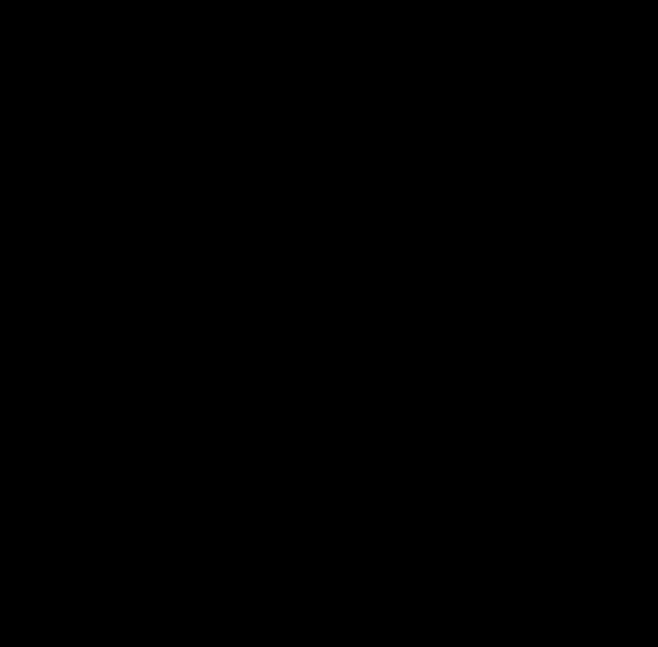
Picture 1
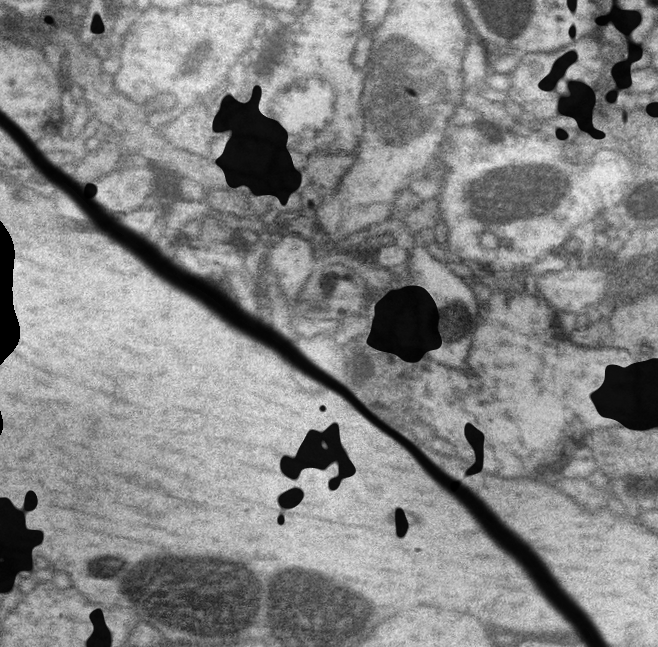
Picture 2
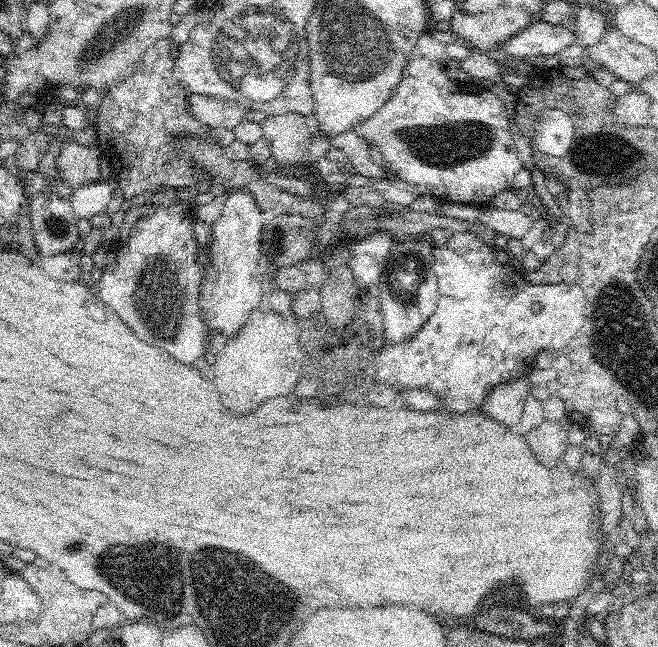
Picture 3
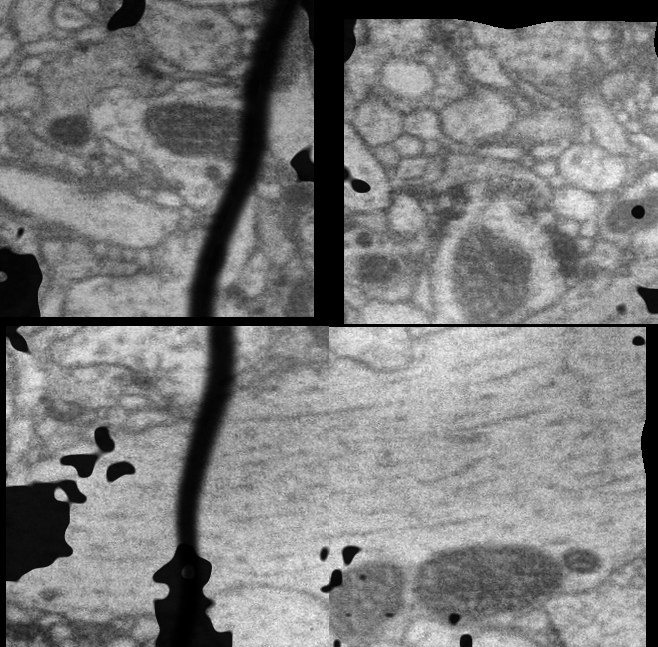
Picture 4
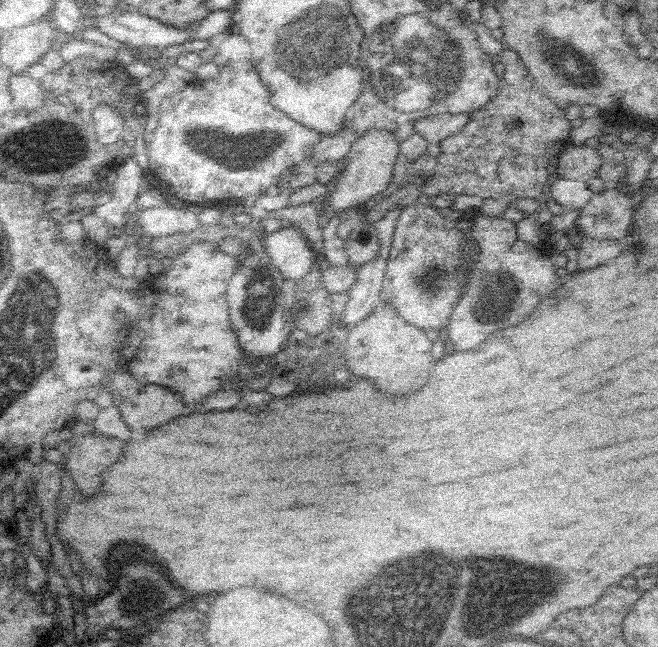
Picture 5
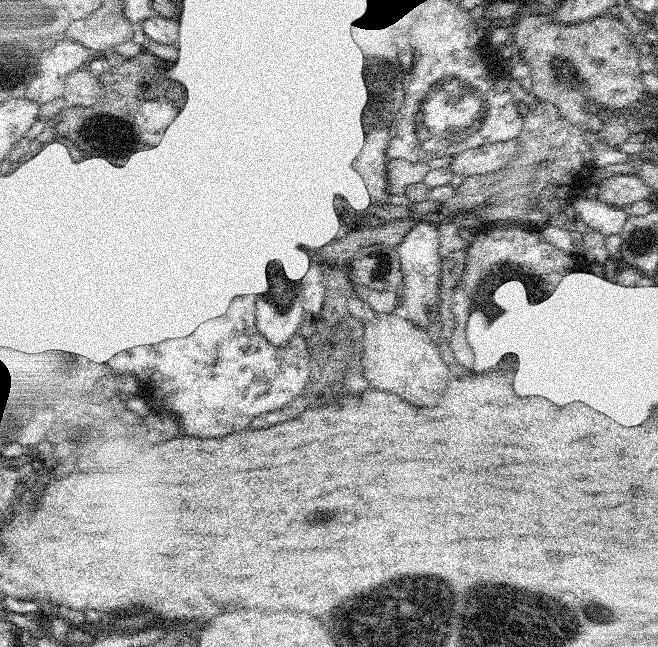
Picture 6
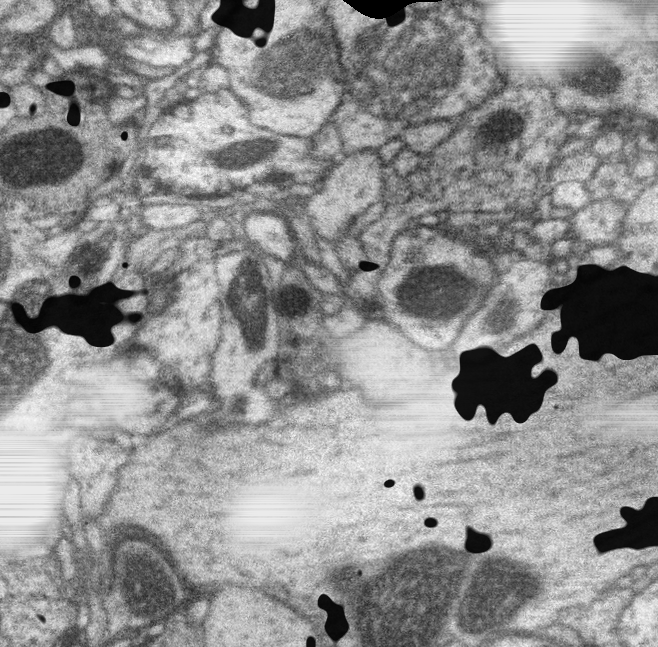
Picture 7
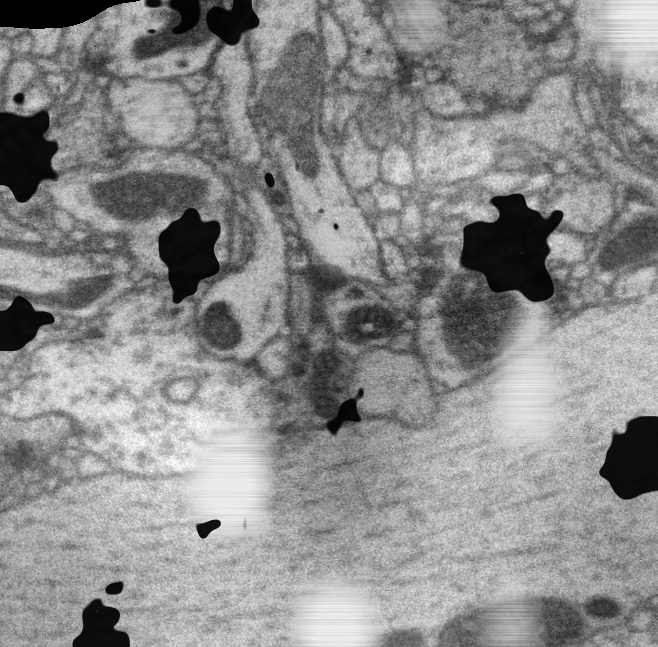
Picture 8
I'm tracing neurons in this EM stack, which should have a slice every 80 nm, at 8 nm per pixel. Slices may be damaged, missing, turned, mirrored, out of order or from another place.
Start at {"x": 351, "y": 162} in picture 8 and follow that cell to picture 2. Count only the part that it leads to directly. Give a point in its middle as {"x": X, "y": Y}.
{"x": 326, "y": 168}

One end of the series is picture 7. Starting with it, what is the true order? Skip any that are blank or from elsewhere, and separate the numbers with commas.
7, 5, 3, 6, 2, 4, 8

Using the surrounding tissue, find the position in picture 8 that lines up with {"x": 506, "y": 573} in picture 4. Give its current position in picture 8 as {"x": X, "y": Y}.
{"x": 531, "y": 625}

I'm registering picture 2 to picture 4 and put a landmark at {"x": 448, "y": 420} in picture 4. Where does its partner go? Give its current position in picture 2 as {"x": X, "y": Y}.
{"x": 251, "y": 428}

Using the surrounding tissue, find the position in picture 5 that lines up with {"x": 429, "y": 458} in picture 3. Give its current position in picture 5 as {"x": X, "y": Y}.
{"x": 228, "y": 449}

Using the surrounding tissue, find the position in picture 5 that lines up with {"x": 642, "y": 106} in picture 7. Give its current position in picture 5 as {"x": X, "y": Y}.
{"x": 636, "y": 108}

